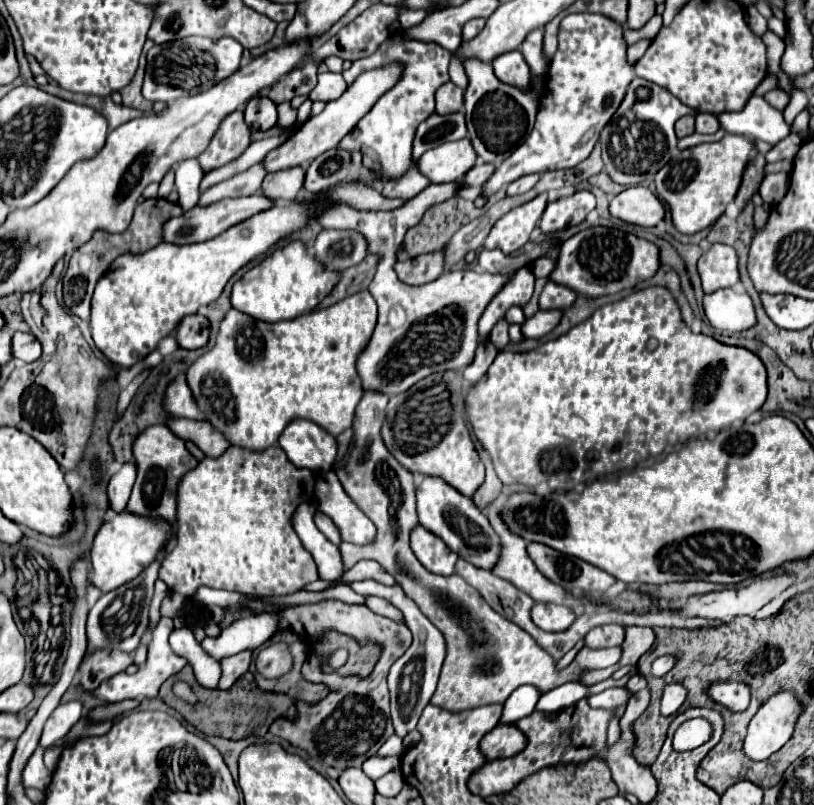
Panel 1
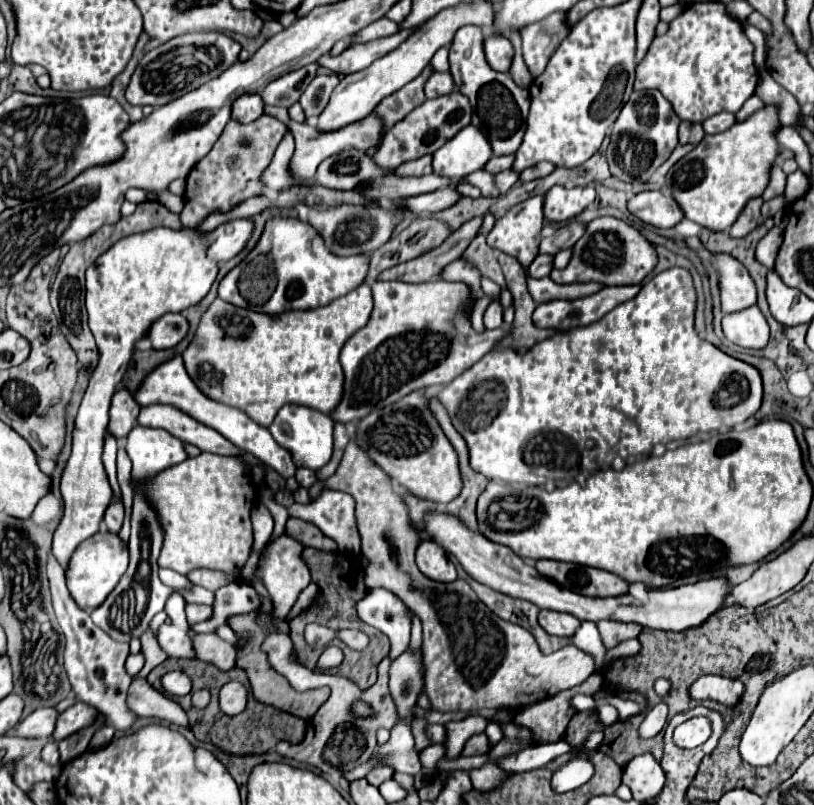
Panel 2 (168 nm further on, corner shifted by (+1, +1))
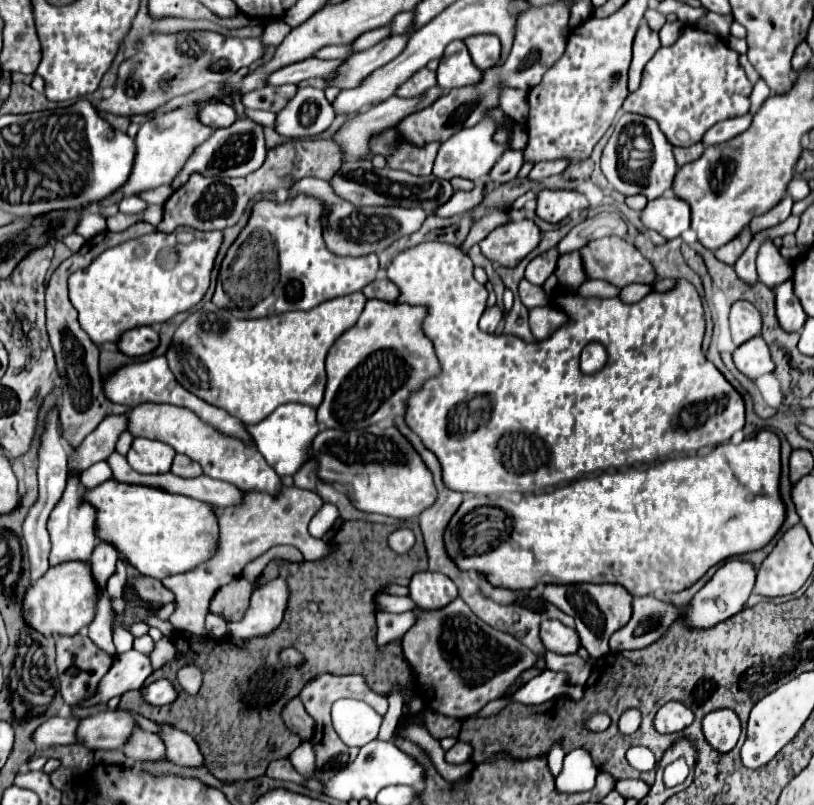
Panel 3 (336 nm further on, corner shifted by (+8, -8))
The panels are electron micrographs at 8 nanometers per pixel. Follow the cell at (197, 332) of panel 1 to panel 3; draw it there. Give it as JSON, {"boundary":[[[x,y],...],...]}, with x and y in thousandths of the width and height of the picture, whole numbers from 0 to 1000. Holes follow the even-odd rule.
{"boundary":[[[174,405],[152,412],[145,425],[145,432],[155,442],[177,442],[184,440],[194,427],[197,427],[197,415],[184,405]]]}

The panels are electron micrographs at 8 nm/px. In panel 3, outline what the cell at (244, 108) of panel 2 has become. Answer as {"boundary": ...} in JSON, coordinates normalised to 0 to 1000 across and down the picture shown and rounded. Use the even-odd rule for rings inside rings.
{"boundary":[[[268,127],[268,129],[253,129],[246,137],[246,149],[265,161],[265,159],[285,157],[292,149],[292,142],[290,142],[290,137],[283,129]]]}

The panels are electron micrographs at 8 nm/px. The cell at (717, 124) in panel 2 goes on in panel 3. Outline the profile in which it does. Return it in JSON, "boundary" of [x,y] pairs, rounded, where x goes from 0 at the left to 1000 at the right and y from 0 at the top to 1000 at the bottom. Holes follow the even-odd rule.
{"boundary":[[[914,142],[909,147],[897,147],[897,149],[889,149],[889,152],[882,152],[877,154],[862,171],[862,179],[865,181],[875,181],[875,179],[885,179],[885,176],[892,176],[907,166],[912,166],[924,152],[924,142]]]}

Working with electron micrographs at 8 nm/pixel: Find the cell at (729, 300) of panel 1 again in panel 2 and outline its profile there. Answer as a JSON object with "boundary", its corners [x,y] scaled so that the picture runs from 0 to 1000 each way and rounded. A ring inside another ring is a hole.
{"boundary":[[[930,379],[908,386],[908,391],[891,391],[888,414],[898,426],[928,436],[940,434],[945,424],[945,404]]]}

